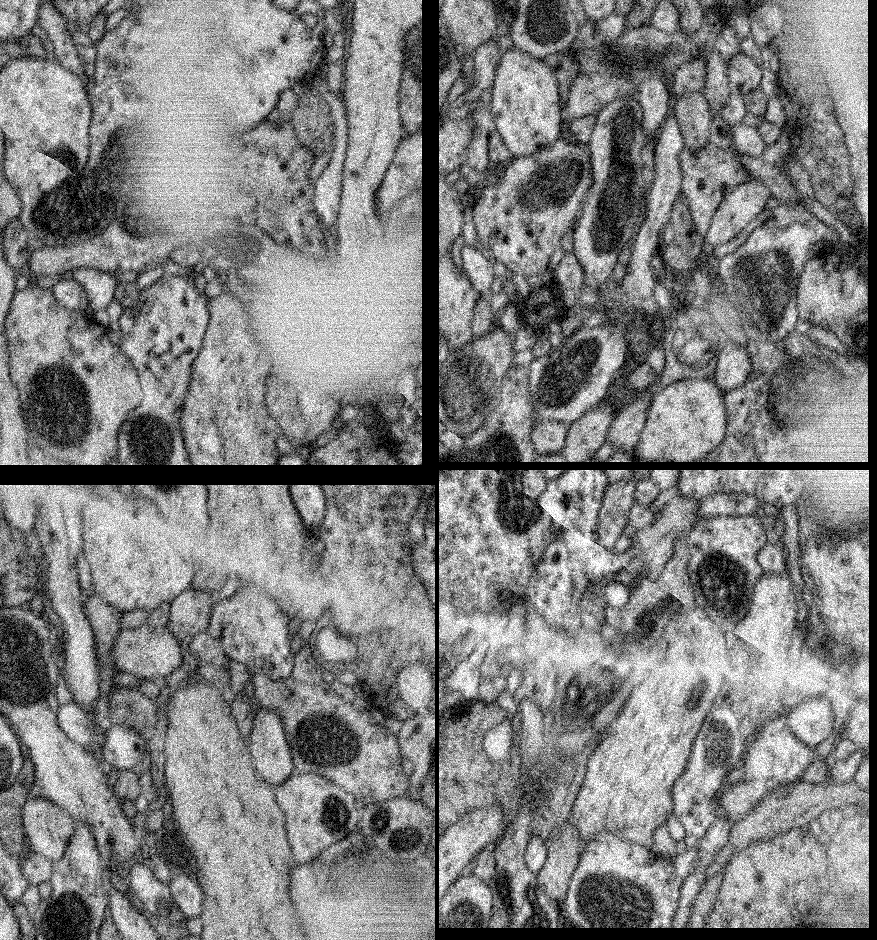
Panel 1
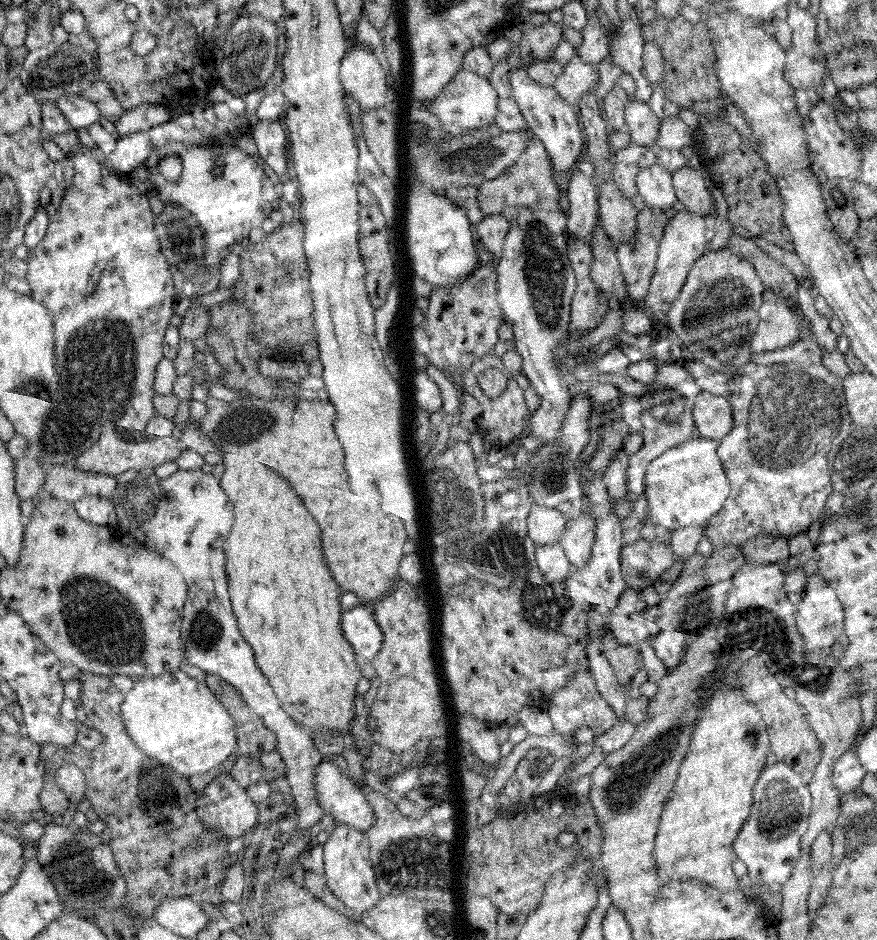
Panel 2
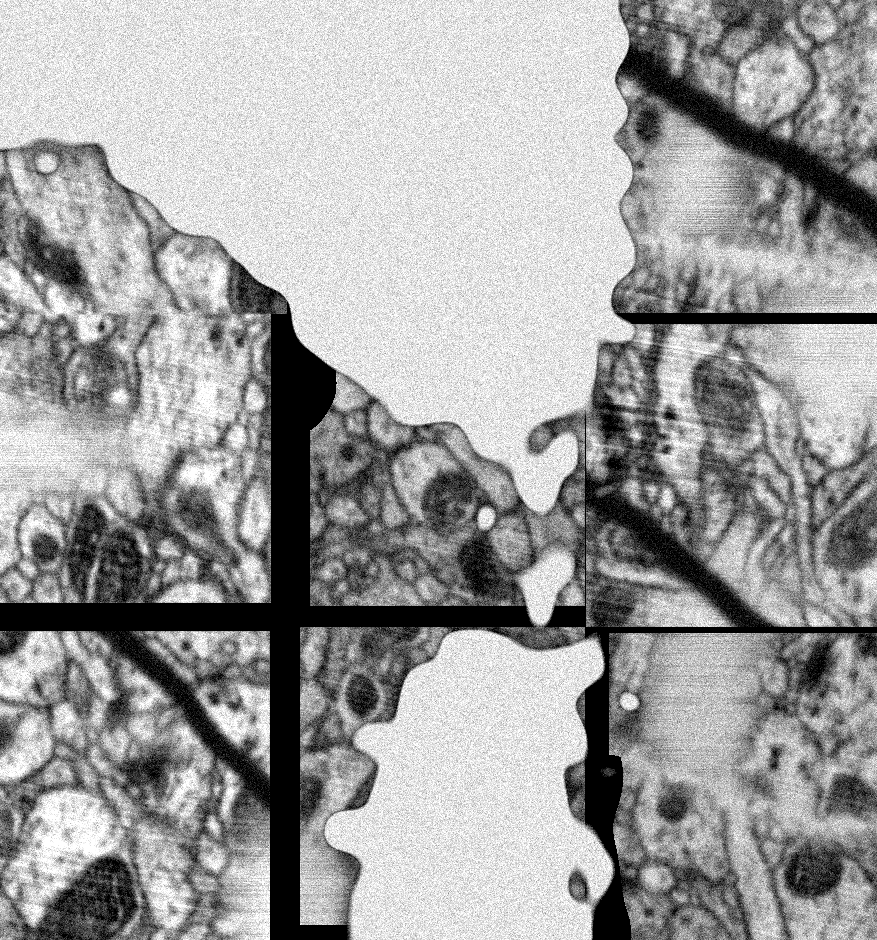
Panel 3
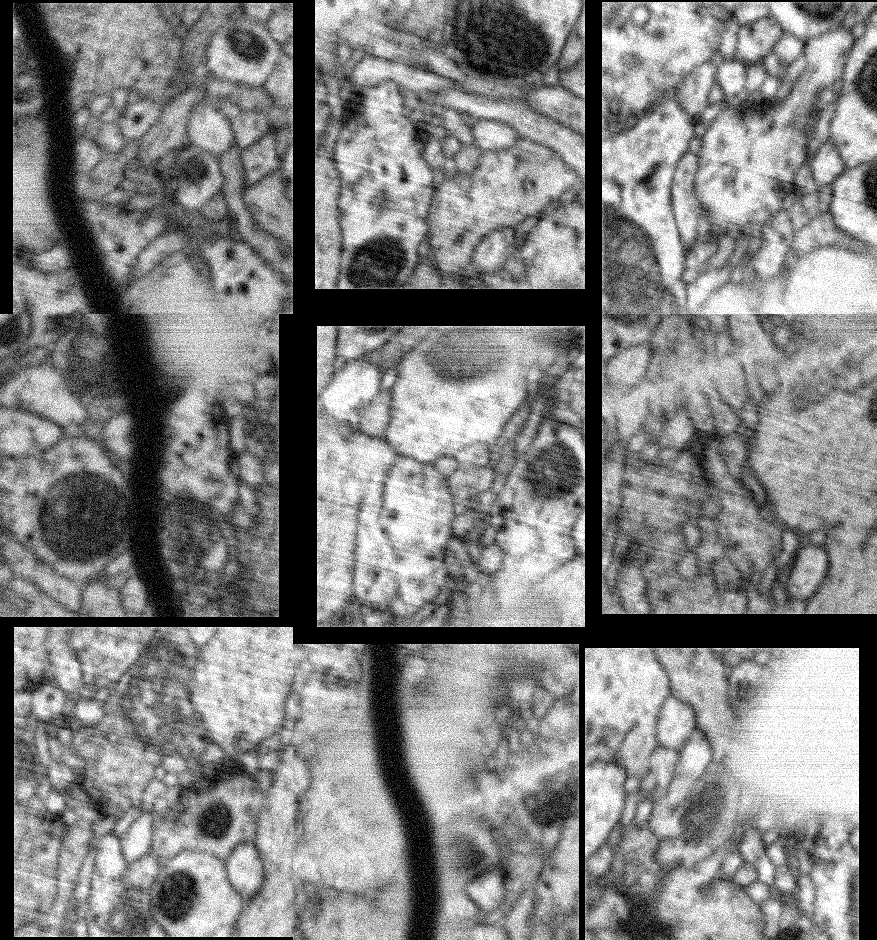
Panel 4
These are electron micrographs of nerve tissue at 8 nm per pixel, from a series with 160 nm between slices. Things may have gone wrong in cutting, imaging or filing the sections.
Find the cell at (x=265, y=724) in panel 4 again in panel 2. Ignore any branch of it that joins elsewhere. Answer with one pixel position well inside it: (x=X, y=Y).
(x=284, y=598)

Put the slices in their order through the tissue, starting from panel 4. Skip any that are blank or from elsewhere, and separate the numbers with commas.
4, 3, 1, 2

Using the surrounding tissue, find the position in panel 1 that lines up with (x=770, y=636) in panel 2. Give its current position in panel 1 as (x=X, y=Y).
(x=731, y=588)

